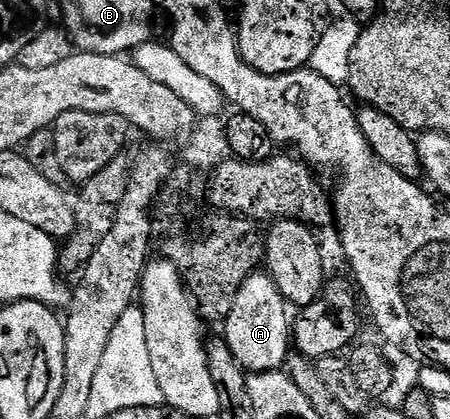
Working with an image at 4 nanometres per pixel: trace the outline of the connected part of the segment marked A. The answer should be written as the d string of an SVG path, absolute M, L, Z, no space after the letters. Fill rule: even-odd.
M250 273L239 285L232 303L229 304L229 312L223 322L223 338L225 344L231 349L235 361L242 369L249 373L258 371L276 371L286 366L291 354L291 314L281 290L275 285L273 278L268 273Z

